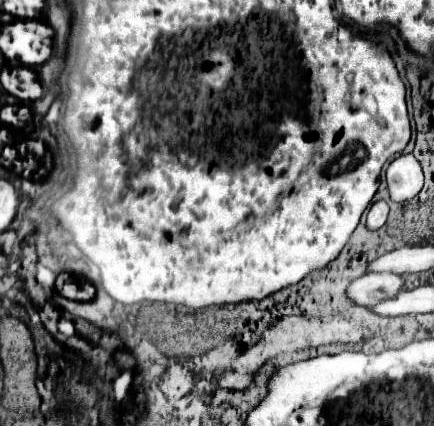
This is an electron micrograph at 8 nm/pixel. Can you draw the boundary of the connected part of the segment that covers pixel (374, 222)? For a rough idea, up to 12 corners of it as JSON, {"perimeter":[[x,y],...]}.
{"perimeter":[[374,202],[368,220],[370,230],[382,228],[388,216],[388,204]]}

